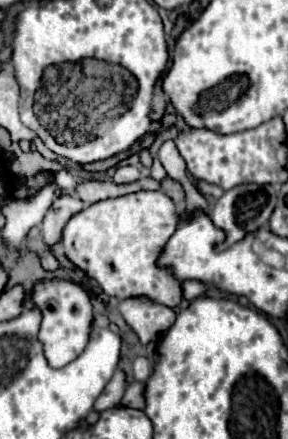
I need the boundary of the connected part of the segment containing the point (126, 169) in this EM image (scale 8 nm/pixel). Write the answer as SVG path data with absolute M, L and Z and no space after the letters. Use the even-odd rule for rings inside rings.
M120 166L116 172L114 172L114 178L112 178L116 184L128 184L128 182L136 182L140 180L140 170L136 166Z

